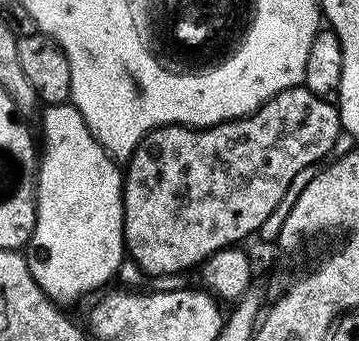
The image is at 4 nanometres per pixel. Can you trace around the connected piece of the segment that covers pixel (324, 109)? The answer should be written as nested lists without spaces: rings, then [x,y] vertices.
[[[304,85],[276,93],[263,107],[239,119],[211,127],[182,127],[173,123],[149,131],[124,167],[122,232],[129,262],[131,259],[146,275],[174,275],[189,267],[197,268],[225,247],[241,244],[241,239],[248,238],[253,231],[261,232],[264,221],[286,203],[292,177],[305,167],[321,164],[334,151],[341,134],[337,106],[329,99],[316,97]]]

